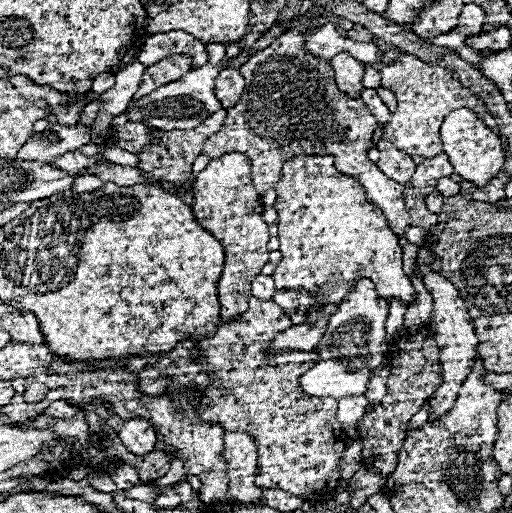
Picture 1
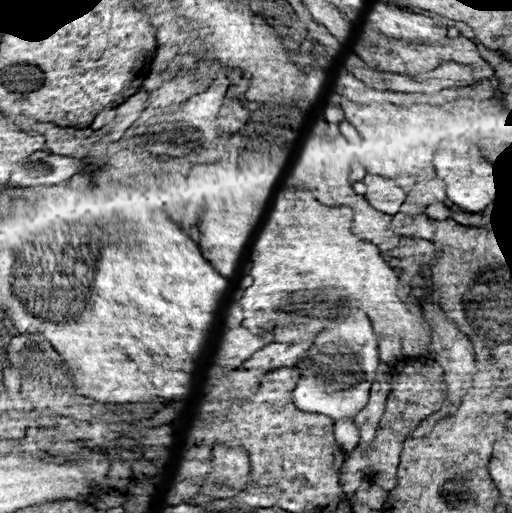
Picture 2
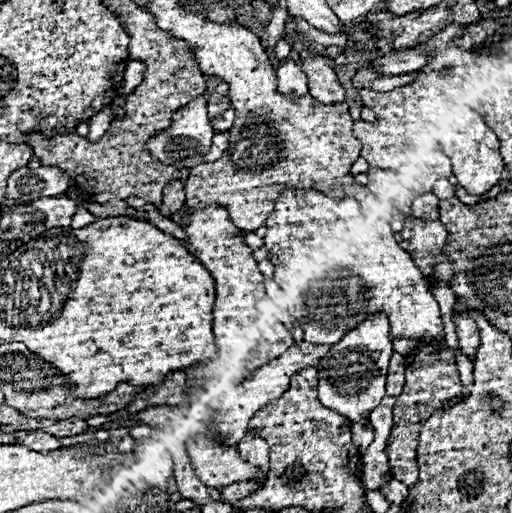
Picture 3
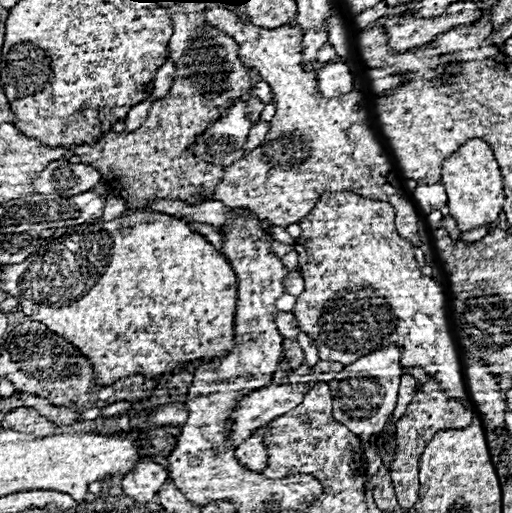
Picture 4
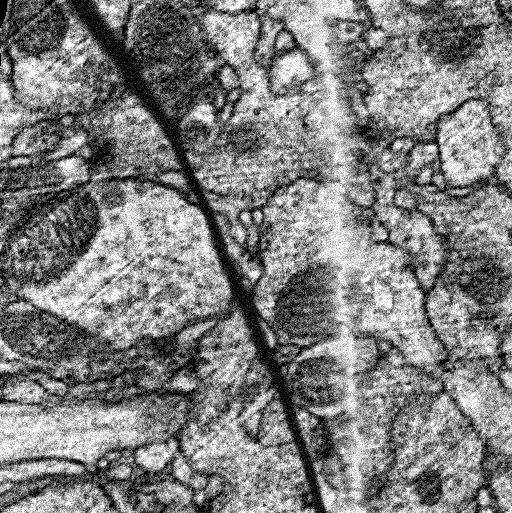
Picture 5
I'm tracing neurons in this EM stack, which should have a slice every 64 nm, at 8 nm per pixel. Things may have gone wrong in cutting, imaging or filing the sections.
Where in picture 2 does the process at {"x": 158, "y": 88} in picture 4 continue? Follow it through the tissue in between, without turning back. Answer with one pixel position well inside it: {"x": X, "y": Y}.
{"x": 166, "y": 55}

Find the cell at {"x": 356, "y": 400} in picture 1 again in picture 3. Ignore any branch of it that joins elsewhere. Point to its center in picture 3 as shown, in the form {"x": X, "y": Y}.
{"x": 363, "y": 435}

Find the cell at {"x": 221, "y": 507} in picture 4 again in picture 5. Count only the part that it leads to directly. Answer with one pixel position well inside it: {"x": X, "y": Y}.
{"x": 215, "y": 486}

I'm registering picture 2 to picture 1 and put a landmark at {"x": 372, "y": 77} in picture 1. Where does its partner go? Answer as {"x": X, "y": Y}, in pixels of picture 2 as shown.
{"x": 334, "y": 109}

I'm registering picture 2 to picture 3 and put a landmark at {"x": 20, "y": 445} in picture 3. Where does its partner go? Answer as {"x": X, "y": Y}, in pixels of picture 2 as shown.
{"x": 30, "y": 443}

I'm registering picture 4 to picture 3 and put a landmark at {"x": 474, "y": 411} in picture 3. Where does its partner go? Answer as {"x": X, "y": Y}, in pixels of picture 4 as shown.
{"x": 472, "y": 439}

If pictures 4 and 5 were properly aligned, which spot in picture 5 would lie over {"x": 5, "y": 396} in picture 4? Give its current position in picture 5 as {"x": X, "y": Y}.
{"x": 6, "y": 372}

